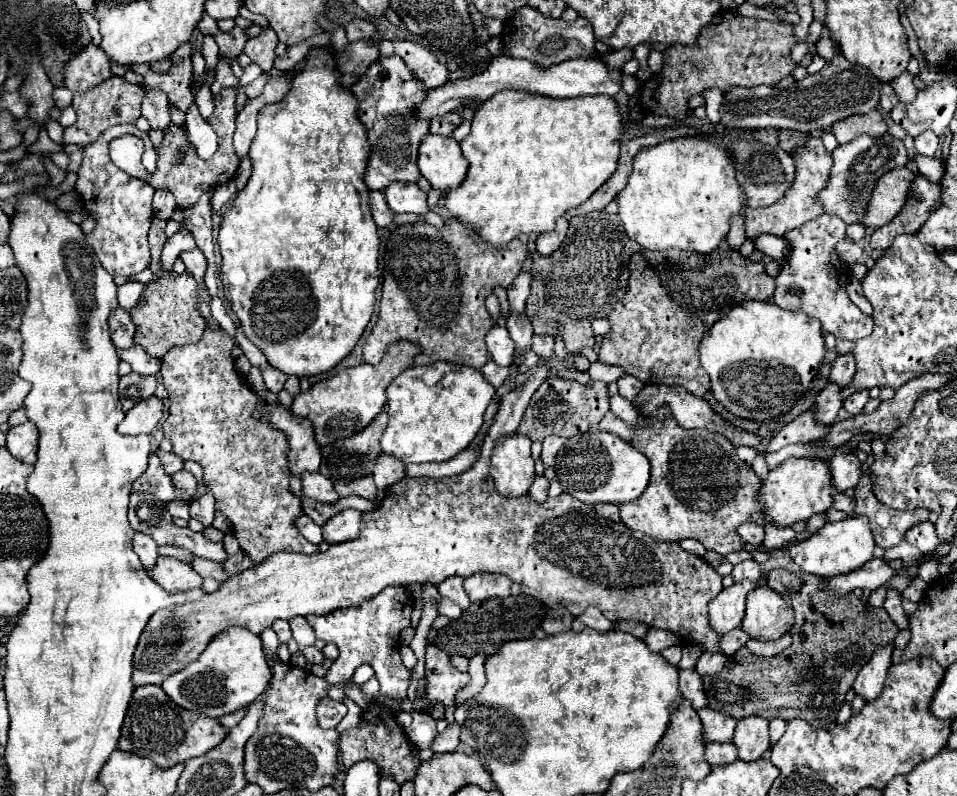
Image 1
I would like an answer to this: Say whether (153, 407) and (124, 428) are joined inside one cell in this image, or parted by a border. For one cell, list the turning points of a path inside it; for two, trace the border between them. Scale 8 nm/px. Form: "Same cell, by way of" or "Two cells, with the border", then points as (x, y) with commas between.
Same cell, by way of (139, 421)

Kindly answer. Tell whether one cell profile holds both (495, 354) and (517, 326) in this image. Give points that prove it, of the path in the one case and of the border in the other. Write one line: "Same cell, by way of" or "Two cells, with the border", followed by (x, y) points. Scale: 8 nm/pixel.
Two cells, with the border (505, 326), (508, 329), (509, 335), (512, 337), (512, 340), (515, 342), (515, 355), (517, 357)

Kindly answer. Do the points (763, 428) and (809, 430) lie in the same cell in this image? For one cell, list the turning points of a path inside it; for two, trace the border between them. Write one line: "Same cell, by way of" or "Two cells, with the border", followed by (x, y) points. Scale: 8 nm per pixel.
Two cells, with the border (764, 453), (766, 446), (768, 446), (768, 444), (770, 443), (770, 440), (772, 440), (772, 438), (786, 424), (793, 422), (798, 416)

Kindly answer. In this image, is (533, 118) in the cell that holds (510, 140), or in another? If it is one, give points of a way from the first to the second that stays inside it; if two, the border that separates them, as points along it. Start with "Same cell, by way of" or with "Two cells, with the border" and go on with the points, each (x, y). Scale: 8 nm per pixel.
Same cell, by way of (522, 128)

